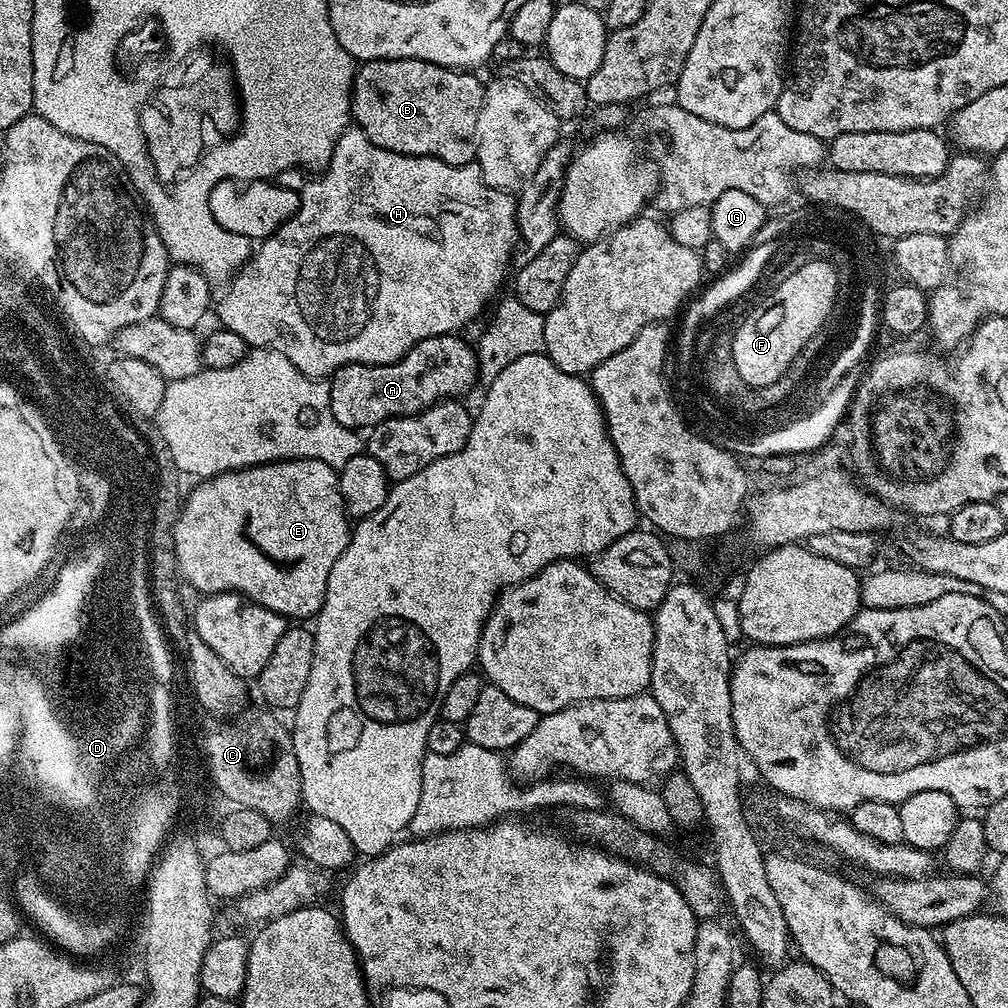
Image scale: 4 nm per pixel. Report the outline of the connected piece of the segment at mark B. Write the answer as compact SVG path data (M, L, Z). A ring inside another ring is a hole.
M366 60L352 79L351 119L382 150L470 164L476 159L476 127L484 90L485 85L468 70L443 68L425 60Z

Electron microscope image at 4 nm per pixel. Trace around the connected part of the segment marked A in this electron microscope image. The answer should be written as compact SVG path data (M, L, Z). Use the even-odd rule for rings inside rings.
M459 335L451 336L435 336L434 338L426 338L422 342L418 342L418 346L411 348L405 356L400 360L395 360L392 364L347 364L342 366L338 371L332 373L330 377L330 406L334 410L334 418L344 428L353 430L371 430L377 424L386 422L395 416L413 416L419 412L426 411L430 406L434 406L439 400L454 400L463 397L463 392L468 392L472 387L478 384L477 375L477 349L472 344L468 345L466 341L459 340Z

